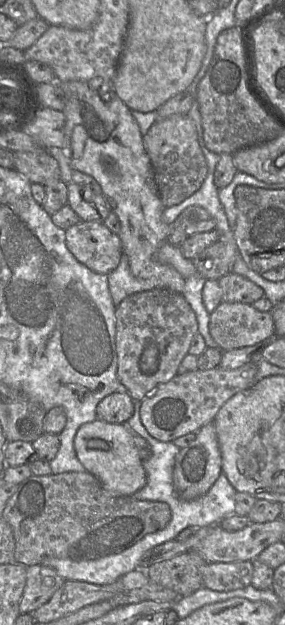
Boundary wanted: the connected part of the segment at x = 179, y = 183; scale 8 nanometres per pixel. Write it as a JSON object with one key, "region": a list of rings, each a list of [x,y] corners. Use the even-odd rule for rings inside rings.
{"region":[[[172,115],[156,121],[143,136],[143,144],[164,209],[182,203],[201,188],[207,176],[207,163],[198,143],[195,124],[188,115]]]}

